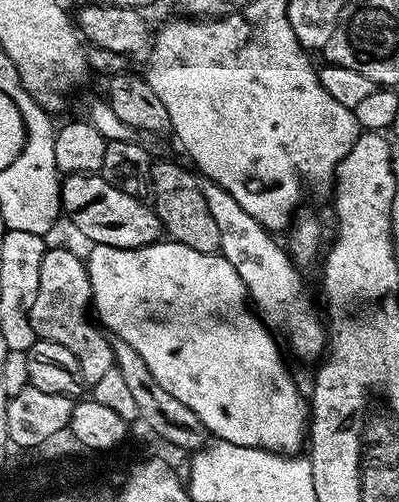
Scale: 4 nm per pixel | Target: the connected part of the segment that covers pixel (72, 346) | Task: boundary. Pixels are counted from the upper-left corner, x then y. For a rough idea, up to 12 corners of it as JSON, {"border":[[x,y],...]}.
{"border":[[50,246],[30,325],[87,385],[114,367],[86,260]]}

